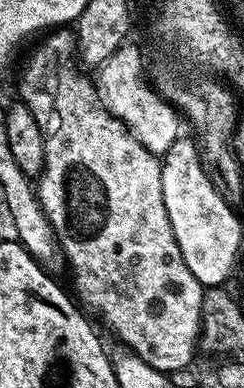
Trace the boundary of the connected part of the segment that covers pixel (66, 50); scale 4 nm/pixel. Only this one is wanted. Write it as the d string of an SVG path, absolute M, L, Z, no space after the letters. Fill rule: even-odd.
M54 32L46 37L43 37L41 39L41 41L43 40L42 43L37 43L37 45L33 47L33 51L38 54L38 58L30 54L28 61L25 63L27 66L29 66L30 70L26 69L25 66L21 67L21 71L25 72L26 74L26 82L16 82L16 90L18 93L22 93L19 94L21 101L25 102L27 108L36 116L36 120L42 123L42 129L47 139L54 141L55 138L55 140L58 141L59 148L62 149L56 151L55 154L54 151L47 153L46 166L42 169L42 173L36 182L36 193L38 201L40 201L41 203L42 210L47 216L47 220L51 222L51 228L54 230L54 237L57 239L57 245L60 247L61 253L63 255L64 253L66 253L66 258L68 261L70 261L71 268L74 269L74 286L76 289L78 289L79 294L77 294L77 297L79 299L81 299L80 297L82 297L83 300L86 301L87 304L90 305L91 308L94 309L95 312L103 318L104 321L106 321L107 328L115 334L114 338L117 339L119 343L123 343L125 344L125 346L133 350L136 356L140 356L140 359L146 361L152 366L152 368L165 372L169 372L171 370L187 369L187 367L191 365L190 361L192 361L194 358L194 350L196 354L196 347L200 342L200 331L202 329L202 296L204 293L204 288L196 280L196 276L192 276L192 272L188 272L188 264L184 264L184 256L180 252L180 244L176 244L176 240L174 239L172 224L168 220L168 212L164 208L164 196L162 195L162 164L159 155L154 154L148 148L144 148L144 144L140 144L140 140L136 140L136 136L132 133L132 131L129 130L129 128L127 128L126 125L124 125L124 123L121 122L121 120L119 120L118 118L113 118L113 116L111 116L110 113L107 112L107 110L105 110L105 108L103 108L102 106L99 110L94 110L94 106L90 106L90 102L86 102L86 94L78 94L78 90L86 90L86 86L78 86L78 82L74 82L74 78L70 78L70 67L76 64L76 54L72 49L71 43L70 46L68 43L66 43L66 38L64 35L62 35L62 32ZM42 70L62 70L62 82L58 82L58 86L54 86L54 82L50 82L50 86L46 86L46 90L42 90Z

